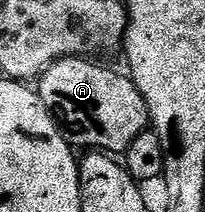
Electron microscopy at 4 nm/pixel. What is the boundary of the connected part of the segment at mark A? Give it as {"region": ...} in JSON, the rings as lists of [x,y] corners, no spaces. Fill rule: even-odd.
{"region":[[[85,56],[61,58],[57,62],[52,62],[42,72],[35,89],[40,94],[45,107],[48,108],[53,121],[61,129],[61,135],[68,140],[70,146],[74,148],[82,146],[82,151],[85,152],[104,152],[121,156],[127,148],[131,148],[131,140],[135,140],[135,136],[150,129],[149,109],[139,88],[135,88],[132,78],[124,73],[116,74],[105,66],[96,66],[93,62],[96,61]]]}

